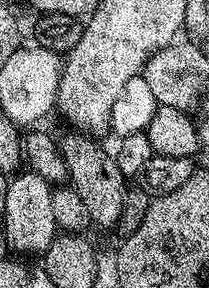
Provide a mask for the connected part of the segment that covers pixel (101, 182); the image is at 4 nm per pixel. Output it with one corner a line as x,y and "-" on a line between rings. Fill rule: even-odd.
71,133
59,136
58,146
66,161
68,183
79,197
82,197
91,222
97,227
115,228
122,217
122,205
126,201
126,193
130,190
126,176
118,169
115,158
99,147
97,140
86,133

